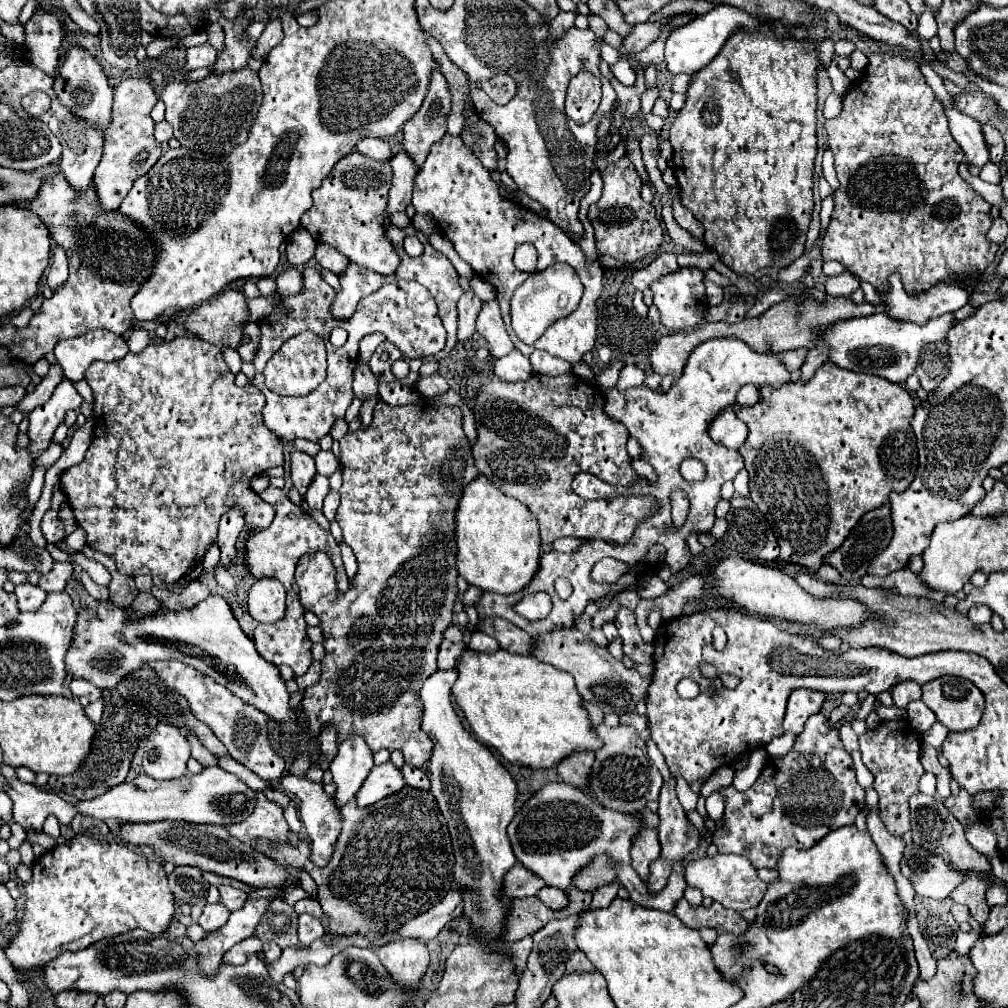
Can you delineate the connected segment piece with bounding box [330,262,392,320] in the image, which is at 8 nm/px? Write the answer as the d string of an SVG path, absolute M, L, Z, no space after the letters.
M350 262L344 274L340 274L338 278L340 278L340 292L336 292L336 298L330 304L330 314L334 320L348 318L348 314L356 310L360 298L368 296L370 292L376 292L384 282L392 280L392 278L382 278L380 274L362 268L354 262Z

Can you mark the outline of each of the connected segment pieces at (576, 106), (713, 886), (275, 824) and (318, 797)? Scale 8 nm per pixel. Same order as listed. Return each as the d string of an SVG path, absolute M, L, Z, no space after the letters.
M580 72L568 84L565 112L576 124L586 124L590 122L598 108L600 96L602 96L600 80L590 72Z
M716 854L714 858L704 856L692 860L684 868L684 876L686 876L686 884L690 888L702 890L704 898L712 898L714 902L720 902L724 908L736 912L746 908L756 908L756 904L760 904L760 900L764 898L768 886L758 878L756 868L752 868L752 864L744 856L736 856L736 854Z
M256 794L258 804L254 812L240 824L234 824L228 828L228 832L250 844L256 838L270 838L270 840L288 840L288 824L284 820L284 808L278 804L266 800L264 794Z
M288 774L286 778L280 778L278 780L278 786L286 794L296 796L298 802L300 802L300 820L306 826L308 838L312 840L312 862L316 866L328 864L328 856L332 856L332 848L334 848L336 836L340 834L340 812L336 812L336 808L332 808L332 796L324 794L322 784L308 782L306 778L294 776L294 774Z

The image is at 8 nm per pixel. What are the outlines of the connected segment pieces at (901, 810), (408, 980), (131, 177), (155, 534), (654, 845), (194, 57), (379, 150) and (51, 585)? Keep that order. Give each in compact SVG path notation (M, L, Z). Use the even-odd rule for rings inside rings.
M888 720L882 722L876 730L868 730L860 736L860 752L864 766L874 774L874 790L878 792L878 814L892 836L902 836L910 826L910 806L908 800L914 794L920 794L918 782L924 774L920 764L920 740L916 730L908 724L908 720Z
M396 940L378 950L378 958L388 968L392 982L404 992L412 992L428 970L428 950L420 940Z
M144 76L142 78L126 78L126 80L122 80L120 86L114 88L114 118L106 132L102 160L94 172L94 188L98 194L98 202L100 202L102 210L106 210L106 212L112 212L122 204L122 200L130 192L134 180L144 176L158 162L158 158L162 154L160 142L154 138L154 120L150 118L150 110L156 102L158 102L158 96L154 92L154 86ZM140 152L148 152L148 158L142 164L134 166L134 160Z
M186 332L182 336L176 336L170 342L160 344L160 346L150 344L140 354L128 352L122 360L116 360L116 362L92 362L90 368L86 370L84 378L94 392L94 438L92 438L92 444L86 452L86 458L78 466L72 466L72 468L68 468L60 474L60 486L62 486L62 492L68 498L70 508L74 510L76 524L86 532L86 544L92 550L98 550L106 556L112 556L116 560L116 570L120 574L132 576L132 578L142 576L142 574L150 574L150 576L158 576L168 586L178 582L182 576L186 576L190 572L190 568L196 560L204 558L206 550L216 542L220 518L222 518L222 514L226 514L232 508L236 508L244 514L246 530L250 530L250 532L266 530L272 524L274 508L268 502L264 502L250 488L250 480L258 474L264 474L266 470L270 470L274 466L284 464L282 444L280 444L278 436L274 432L268 432L268 428L262 422L264 394L250 384L246 384L242 388L238 388L234 384L234 374L226 366L220 348L216 348L214 344Z
M642 832L642 836L638 836L632 844L632 868L636 870L636 874L648 882L650 876L650 862L660 854L660 844L658 844L658 832Z
M200 44L200 46L194 46L194 48L188 48L186 50L186 62L184 62L184 70L190 72L190 70L196 70L196 68L208 68L214 64L214 48L212 44Z
M362 138L356 144L356 150L360 154L370 156L370 158L376 158L376 160L388 160L392 156L390 146L384 140L378 140L378 138Z
M54 562L52 570L40 578L38 586L44 588L46 592L64 590L66 588L66 582L72 576L72 572L74 572L74 566L70 562Z

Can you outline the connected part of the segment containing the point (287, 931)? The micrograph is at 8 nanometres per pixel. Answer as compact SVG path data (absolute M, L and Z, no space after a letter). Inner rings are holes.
M274 898L262 916L260 924L256 926L256 936L264 942L276 942L280 948L296 946L298 934L296 934L298 914L286 900Z

